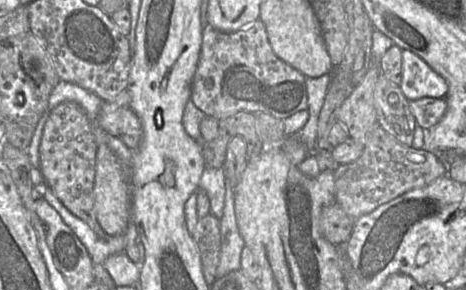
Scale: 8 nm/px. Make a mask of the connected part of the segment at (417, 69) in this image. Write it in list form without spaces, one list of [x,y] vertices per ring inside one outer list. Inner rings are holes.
[[[402,50],[402,80],[399,87],[409,101],[423,97],[446,98],[449,90],[446,80],[409,50]]]

